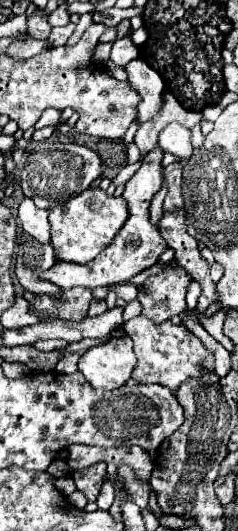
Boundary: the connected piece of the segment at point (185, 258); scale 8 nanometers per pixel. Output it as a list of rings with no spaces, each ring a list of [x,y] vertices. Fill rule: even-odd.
[[[175,210],[169,214],[163,214],[159,220],[159,230],[161,236],[165,238],[167,246],[175,250],[175,260],[181,268],[187,270],[187,274],[197,280],[203,288],[199,296],[199,306],[197,310],[205,314],[207,306],[217,302],[217,292],[215,292],[215,282],[209,278],[209,262],[201,258],[197,240],[185,230],[185,210]]]

